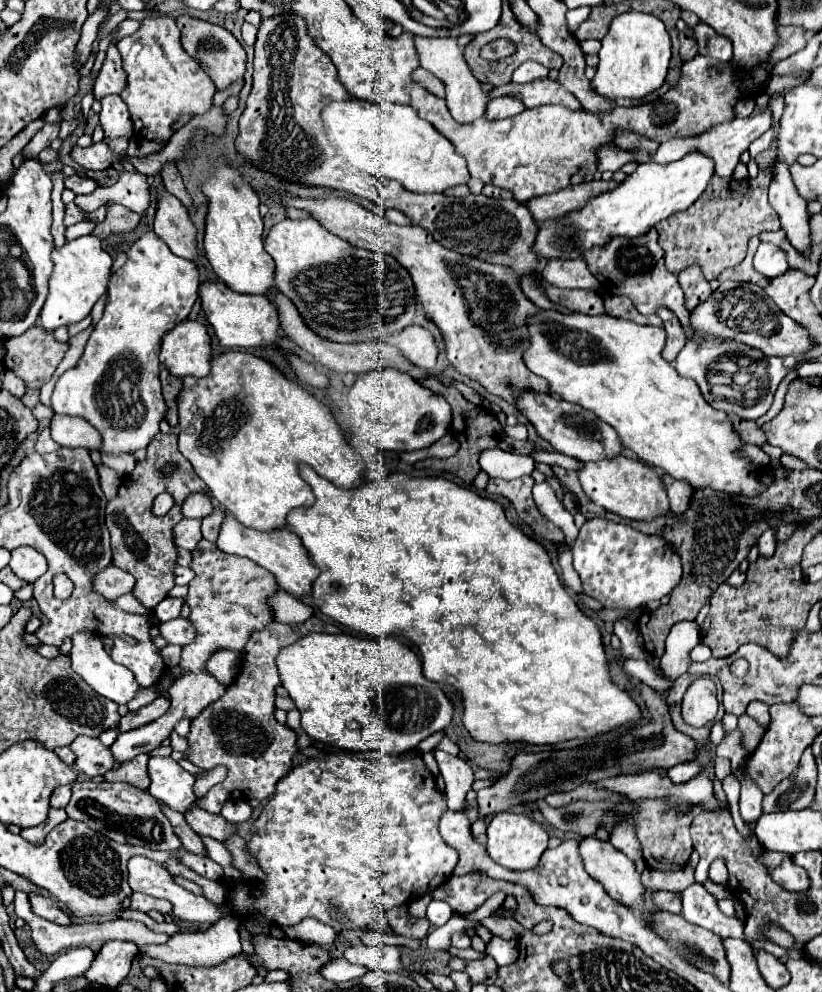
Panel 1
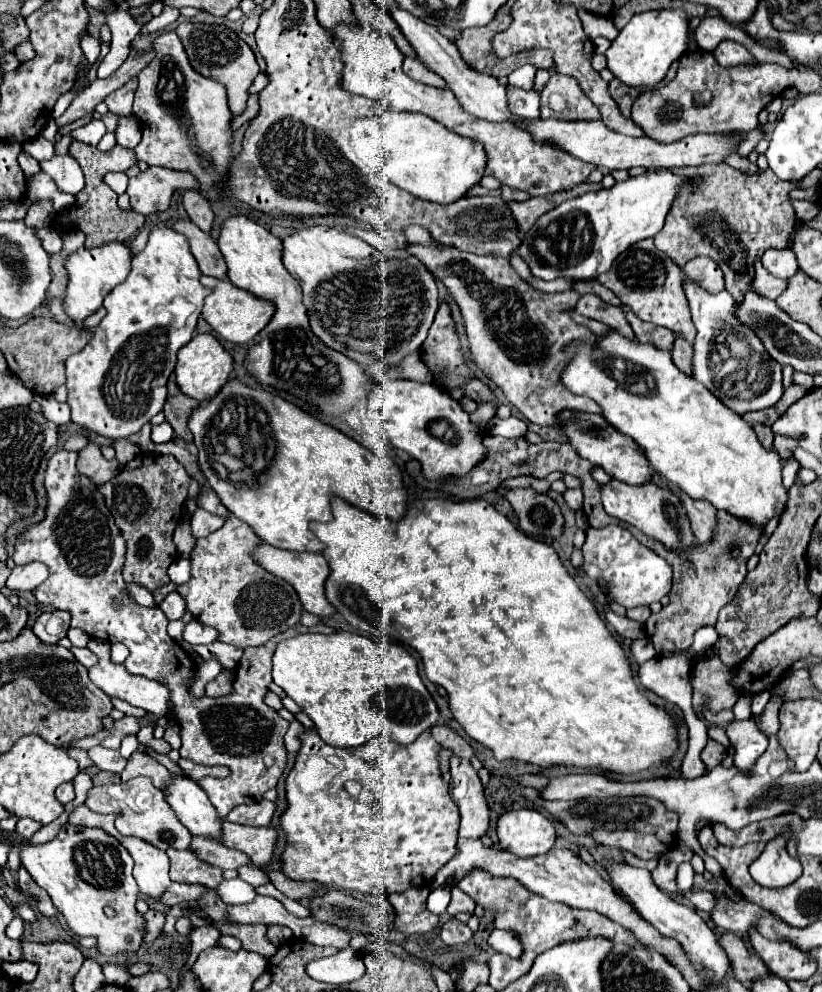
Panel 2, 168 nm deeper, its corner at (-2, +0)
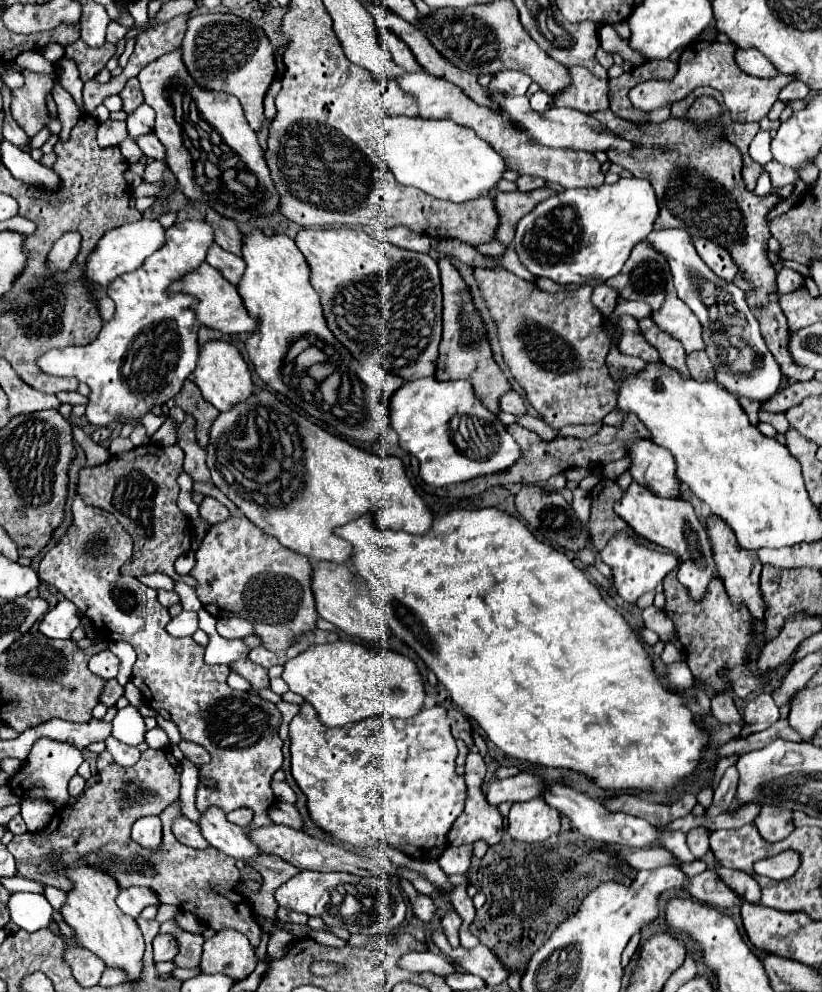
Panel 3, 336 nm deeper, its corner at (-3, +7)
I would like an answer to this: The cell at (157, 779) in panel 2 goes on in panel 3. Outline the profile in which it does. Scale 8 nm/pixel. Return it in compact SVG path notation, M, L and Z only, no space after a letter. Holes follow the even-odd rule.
M147 749L141 753L141 759L133 767L121 767L113 761L109 751L103 751L97 759L99 783L87 787L85 793L71 805L57 809L49 825L41 833L25 833L15 835L7 845L9 853L17 861L17 871L25 879L39 881L43 885L53 885L61 889L71 889L71 881L59 873L55 873L53 861L59 857L59 863L73 865L85 861L85 865L99 865L99 869L119 883L121 889L141 885L149 887L157 893L159 903L175 905L177 909L185 909L195 913L207 927L215 931L235 929L249 937L251 945L257 947L261 943L261 927L255 921L255 913L249 905L247 915L247 897L235 891L235 883L239 879L239 871L235 867L235 859L225 853L209 847L205 851L191 849L181 845L172 833L171 821L181 813L179 797L179 779L181 779L181 763L173 757L171 749ZM151 791L153 797L147 799L145 793ZM121 797L135 799L129 807L119 807L117 801ZM177 799L177 801L175 801ZM171 803L171 805L169 805ZM169 805L169 807L167 807ZM167 807L167 809L165 809ZM165 809L165 811L163 811ZM151 811L163 811L159 817L162 822L163 841L157 849L145 849L131 839L131 825L139 815L147 815Z

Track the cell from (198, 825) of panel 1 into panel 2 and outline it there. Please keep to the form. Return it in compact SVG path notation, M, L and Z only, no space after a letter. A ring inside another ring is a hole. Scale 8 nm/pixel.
M228 820L222 822L222 844L248 854L252 864L256 866L268 864L274 852L274 842L276 842L276 830L272 828L242 826Z

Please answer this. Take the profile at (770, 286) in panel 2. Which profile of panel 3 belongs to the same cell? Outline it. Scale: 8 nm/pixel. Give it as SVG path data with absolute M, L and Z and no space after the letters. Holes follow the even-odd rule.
M783 269L783 271L777 275L777 287L779 287L779 295L793 293L793 291L797 291L799 287L805 287L805 275L799 275L799 273L793 271L793 269Z

